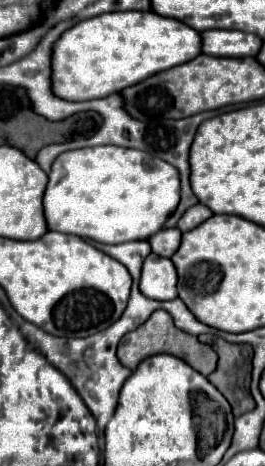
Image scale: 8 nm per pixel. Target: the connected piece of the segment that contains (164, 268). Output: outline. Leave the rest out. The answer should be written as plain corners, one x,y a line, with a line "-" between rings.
157,254
145,258
139,290
151,300
173,300
177,296
177,274
169,258
157,258

